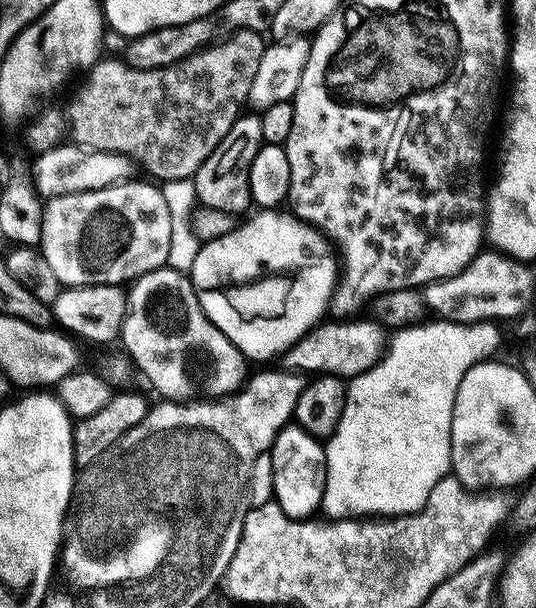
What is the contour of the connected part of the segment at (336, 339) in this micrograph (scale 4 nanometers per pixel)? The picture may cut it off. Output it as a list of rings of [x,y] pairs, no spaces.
[[[352,319],[347,323],[332,323],[336,325],[327,325],[327,323],[317,325],[311,333],[307,333],[306,336],[301,337],[297,345],[292,346],[287,353],[283,354],[283,368],[288,371],[305,371],[304,369],[310,369],[314,371],[313,373],[331,375],[341,379],[351,379],[359,373],[370,371],[370,367],[378,364],[381,357],[384,356],[390,344],[390,337],[386,332],[385,326],[380,321],[376,319],[369,319],[370,321],[356,320],[360,319]]]

